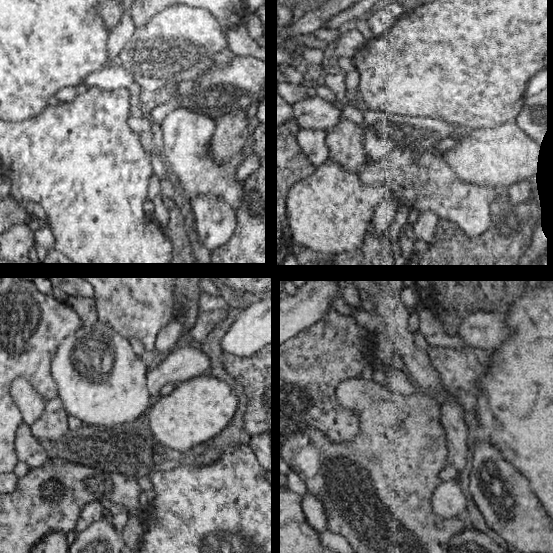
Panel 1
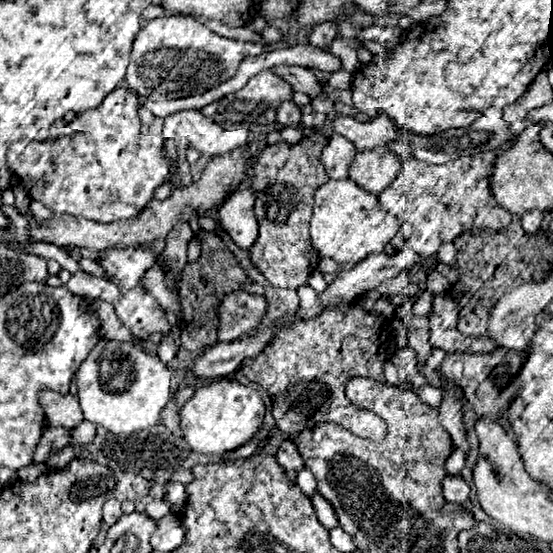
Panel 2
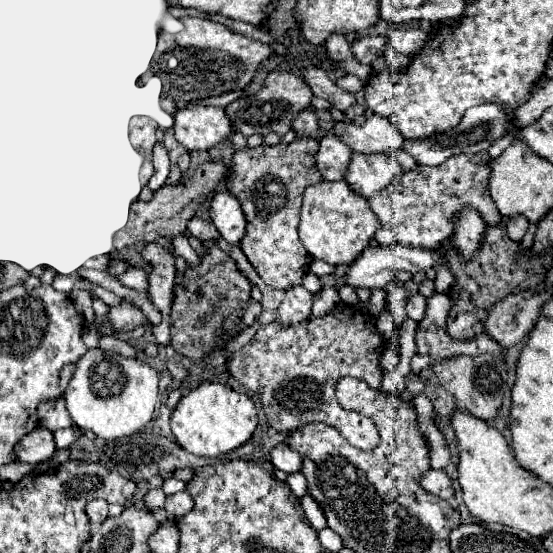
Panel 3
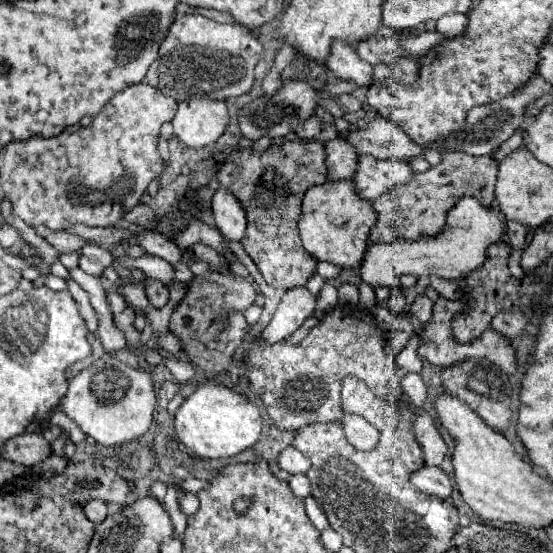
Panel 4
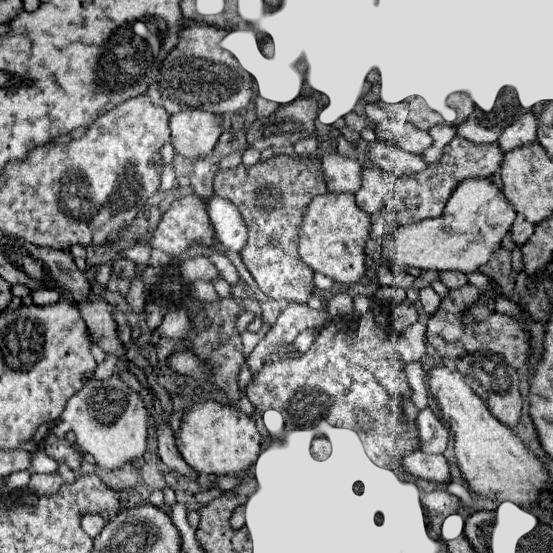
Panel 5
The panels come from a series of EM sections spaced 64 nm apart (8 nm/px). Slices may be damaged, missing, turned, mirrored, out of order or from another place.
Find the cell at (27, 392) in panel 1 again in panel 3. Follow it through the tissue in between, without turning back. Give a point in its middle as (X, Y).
(53, 413)

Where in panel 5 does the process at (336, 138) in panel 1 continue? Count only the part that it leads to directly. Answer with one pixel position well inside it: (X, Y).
(379, 189)

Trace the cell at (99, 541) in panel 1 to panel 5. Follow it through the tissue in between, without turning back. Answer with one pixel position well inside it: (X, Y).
(133, 549)

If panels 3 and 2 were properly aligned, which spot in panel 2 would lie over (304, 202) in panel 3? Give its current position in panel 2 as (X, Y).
(316, 202)

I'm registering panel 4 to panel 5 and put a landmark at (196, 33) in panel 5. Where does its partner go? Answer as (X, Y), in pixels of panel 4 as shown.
(199, 20)

